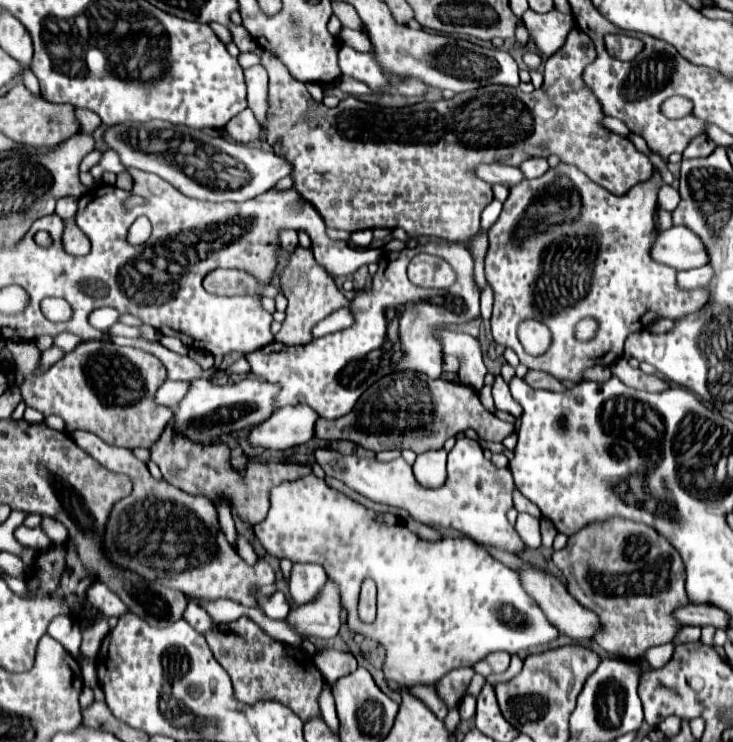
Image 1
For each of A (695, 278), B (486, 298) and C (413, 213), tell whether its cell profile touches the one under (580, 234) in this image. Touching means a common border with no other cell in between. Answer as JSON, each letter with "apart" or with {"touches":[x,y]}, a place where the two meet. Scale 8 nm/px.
{"A":{"touches":[684,289]},"B":{"touches":[493,298]},"C":{"touches":[603,186]}}

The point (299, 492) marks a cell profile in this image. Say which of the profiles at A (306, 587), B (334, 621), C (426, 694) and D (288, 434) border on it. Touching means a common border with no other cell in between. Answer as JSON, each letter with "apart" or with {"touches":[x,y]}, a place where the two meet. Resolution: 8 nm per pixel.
{"A":{"touches":[315,564]},"B":{"touches":[338,592]},"C":{"touches":[421,684]},"D":"apart"}

